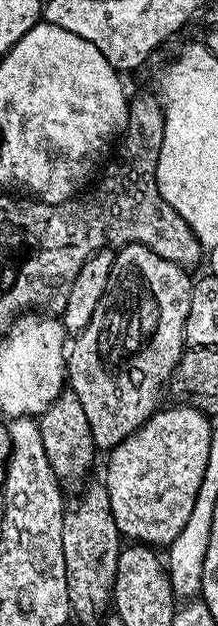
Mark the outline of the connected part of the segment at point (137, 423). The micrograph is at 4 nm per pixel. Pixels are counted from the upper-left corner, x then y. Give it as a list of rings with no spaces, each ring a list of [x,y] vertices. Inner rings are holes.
[[[131,242],[114,255],[108,288],[92,312],[92,320],[73,339],[66,359],[69,389],[76,392],[80,408],[88,416],[92,440],[99,451],[109,452],[132,436],[160,409],[158,393],[169,383],[170,374],[182,359],[186,342],[186,321],[190,307],[192,278],[172,260],[164,260],[152,248]]]

